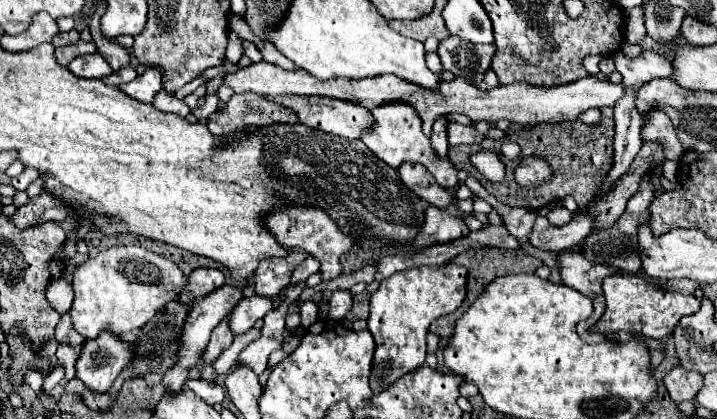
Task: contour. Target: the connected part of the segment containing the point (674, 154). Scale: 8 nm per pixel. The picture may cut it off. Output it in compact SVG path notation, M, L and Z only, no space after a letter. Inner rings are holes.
M653 110L651 114L643 116L643 128L641 128L641 138L643 140L657 140L659 144L665 146L667 150L667 160L679 160L683 156L683 146L677 138L677 132L661 110Z

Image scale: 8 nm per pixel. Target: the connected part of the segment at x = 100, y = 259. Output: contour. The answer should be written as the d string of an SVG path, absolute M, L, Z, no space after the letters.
M135 244L111 246L75 268L71 322L85 338L95 338L103 330L111 334L131 332L149 322L169 300L175 300L185 284L187 278L169 258Z

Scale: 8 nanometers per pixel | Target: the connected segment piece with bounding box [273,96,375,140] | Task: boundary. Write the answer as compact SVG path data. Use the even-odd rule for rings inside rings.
M279 96L273 100L293 108L303 124L341 138L361 140L363 130L371 130L371 126L375 126L375 120L371 118L371 112L367 108L355 106L347 100L319 96Z

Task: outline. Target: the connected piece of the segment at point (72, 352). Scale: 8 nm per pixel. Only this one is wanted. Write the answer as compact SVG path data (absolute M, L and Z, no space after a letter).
M59 344L57 348L57 362L65 368L65 380L71 380L75 378L75 360L79 358L79 350L83 346L65 346L65 344Z

